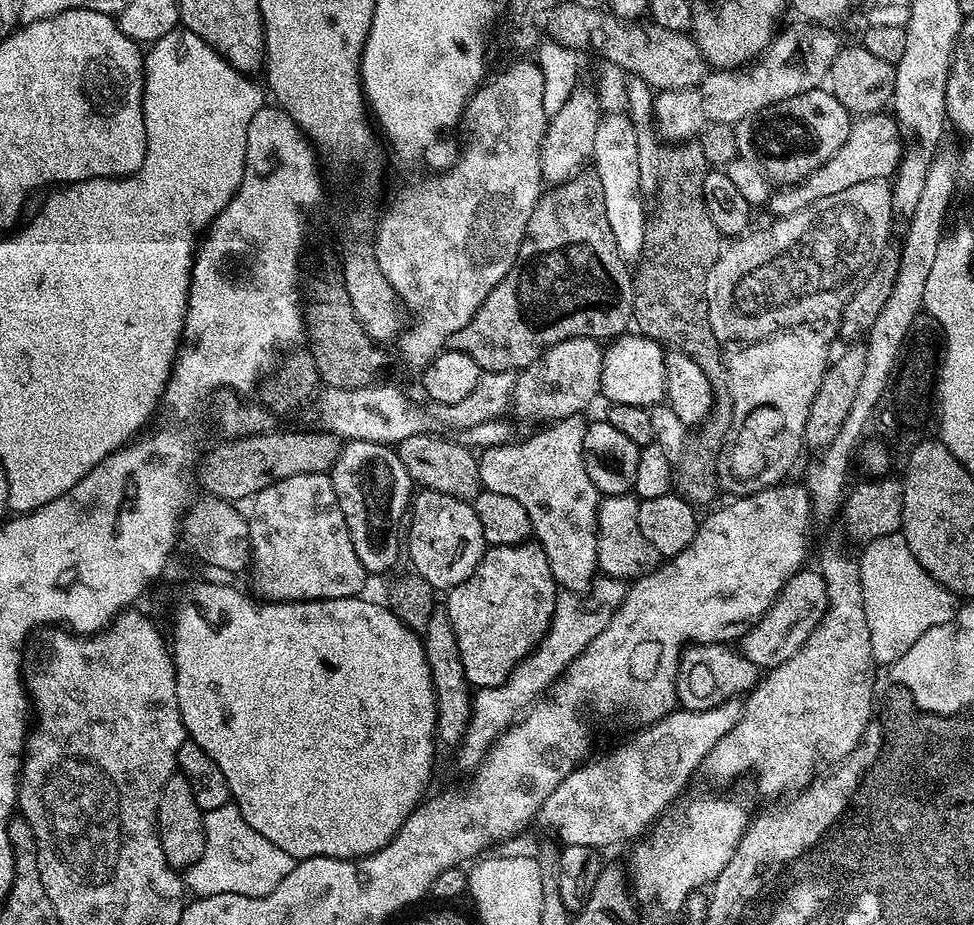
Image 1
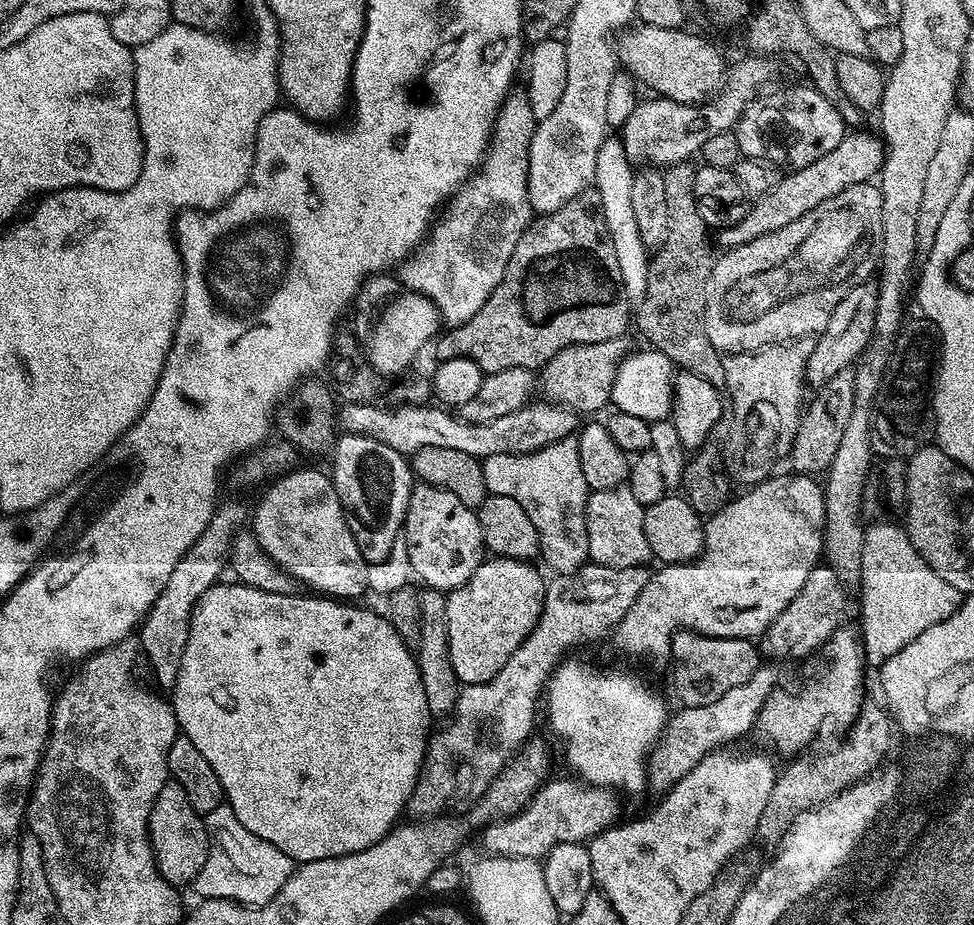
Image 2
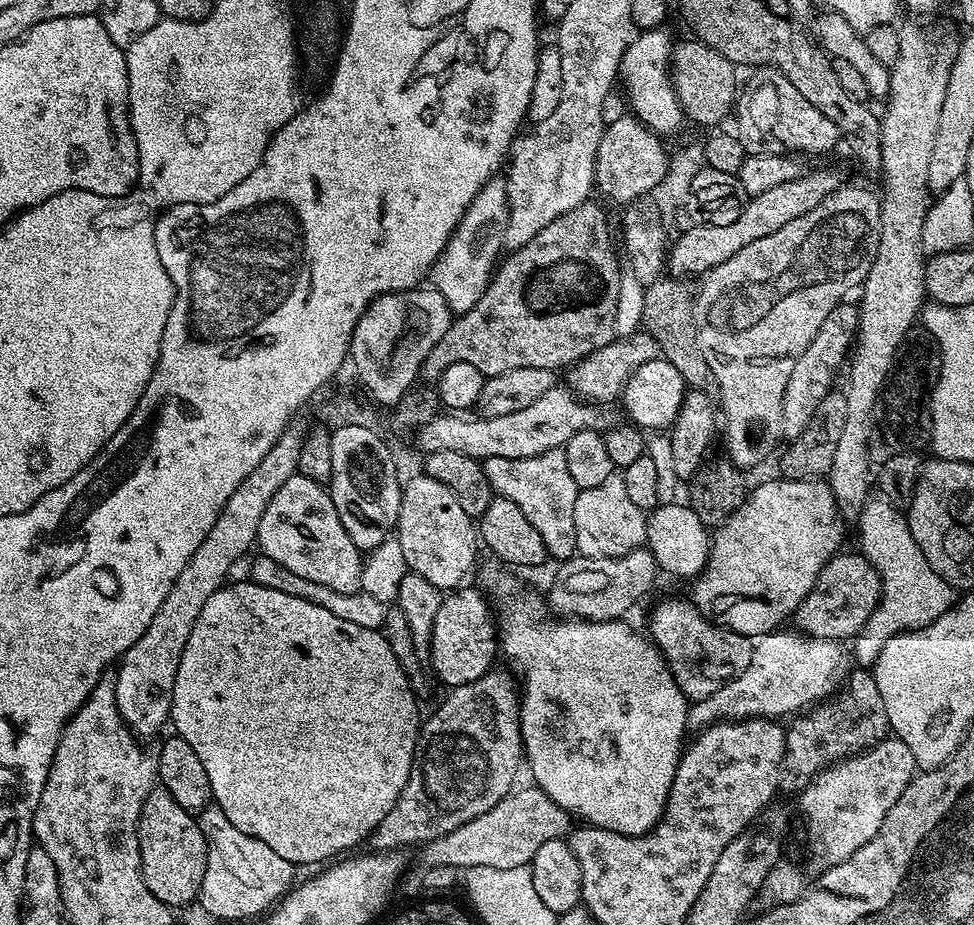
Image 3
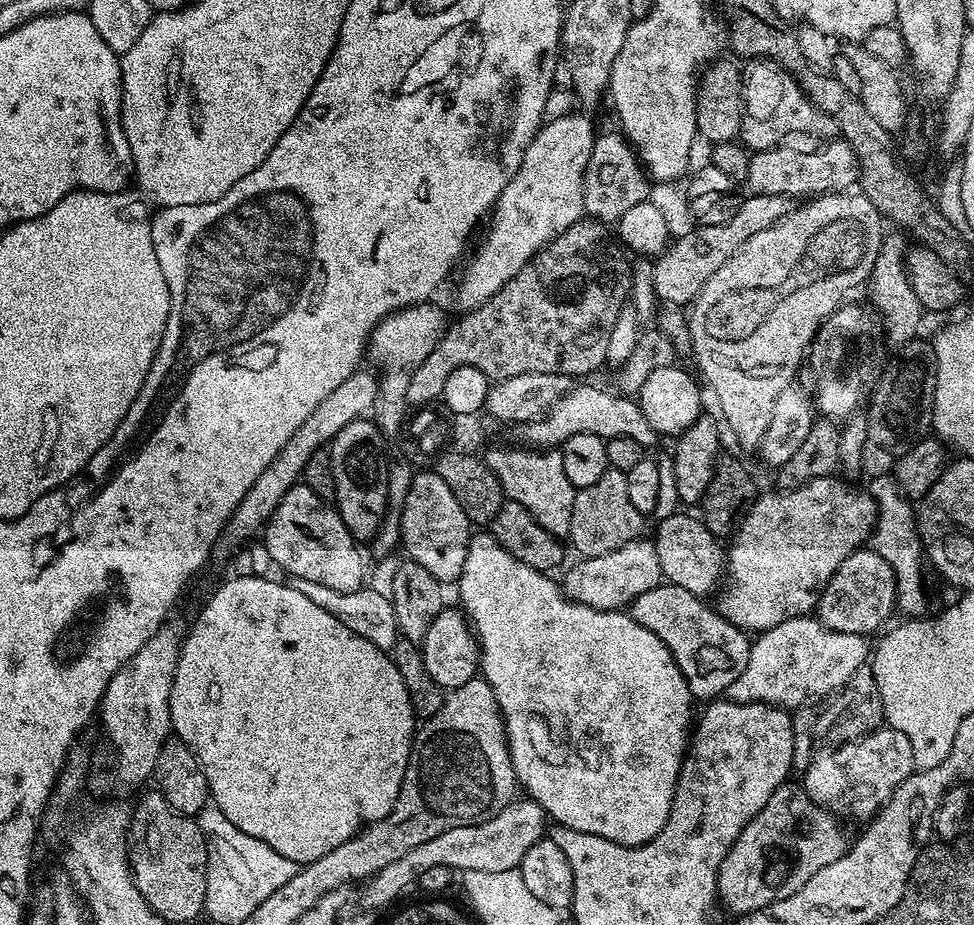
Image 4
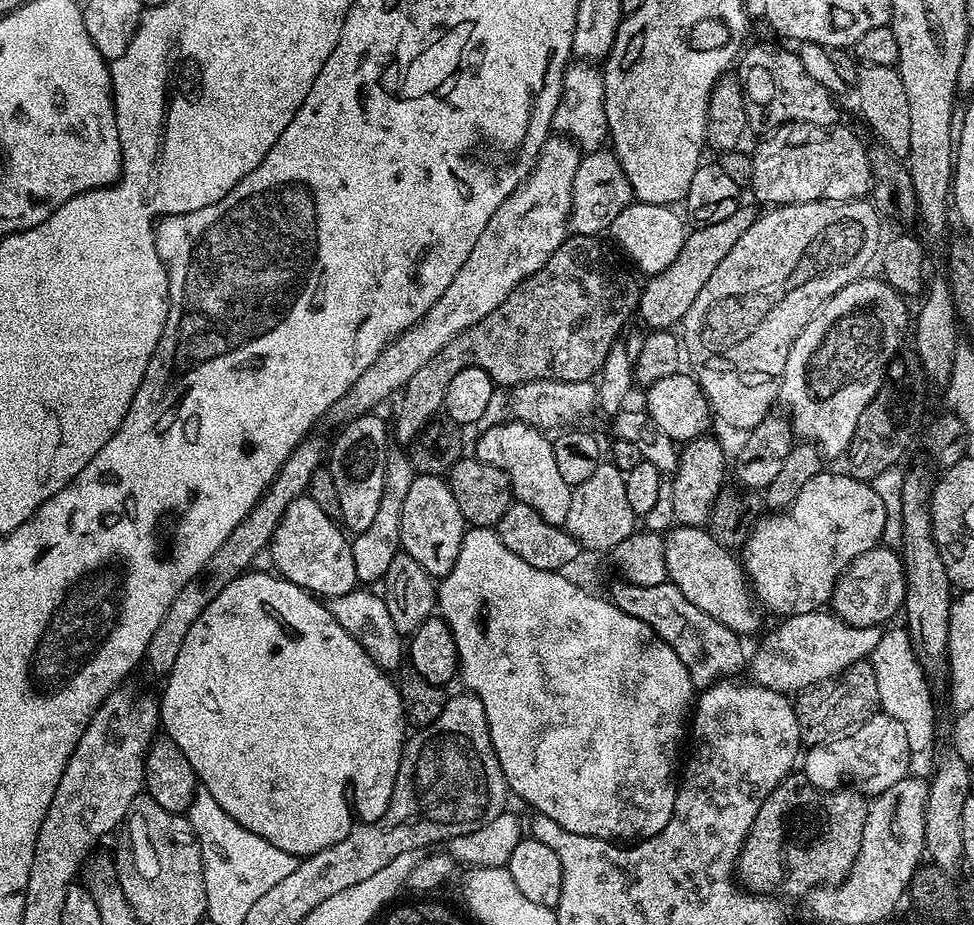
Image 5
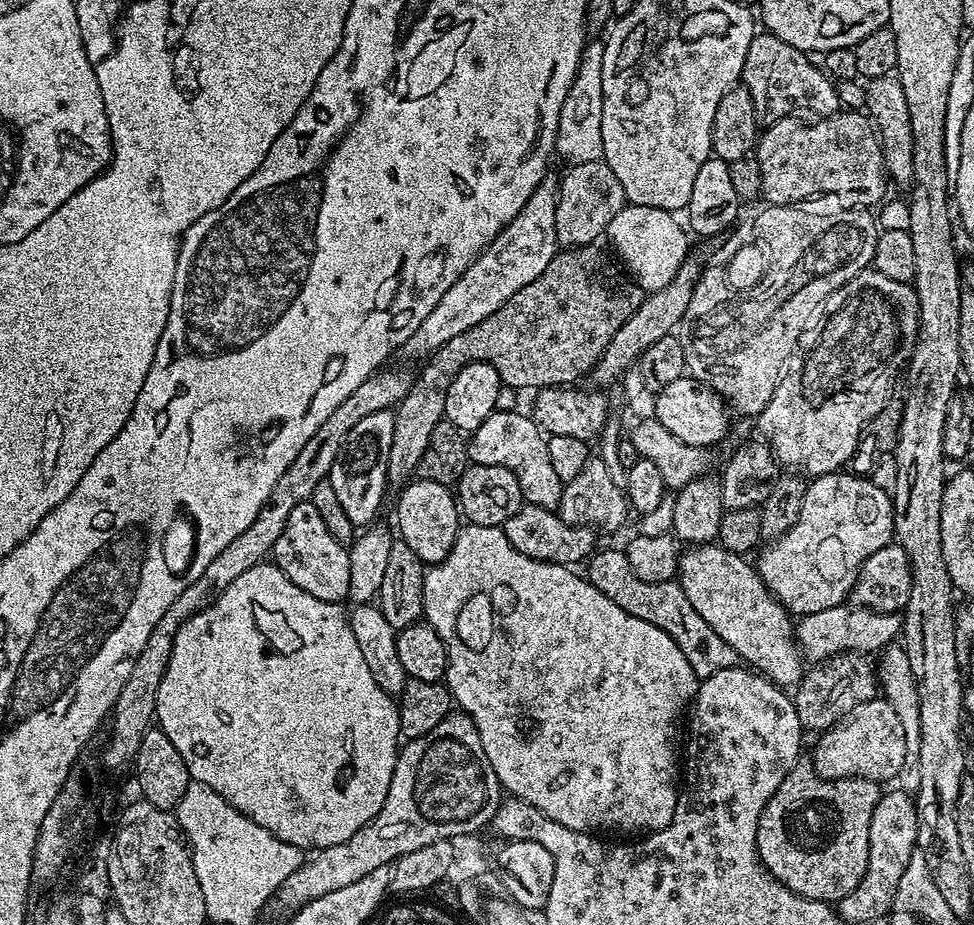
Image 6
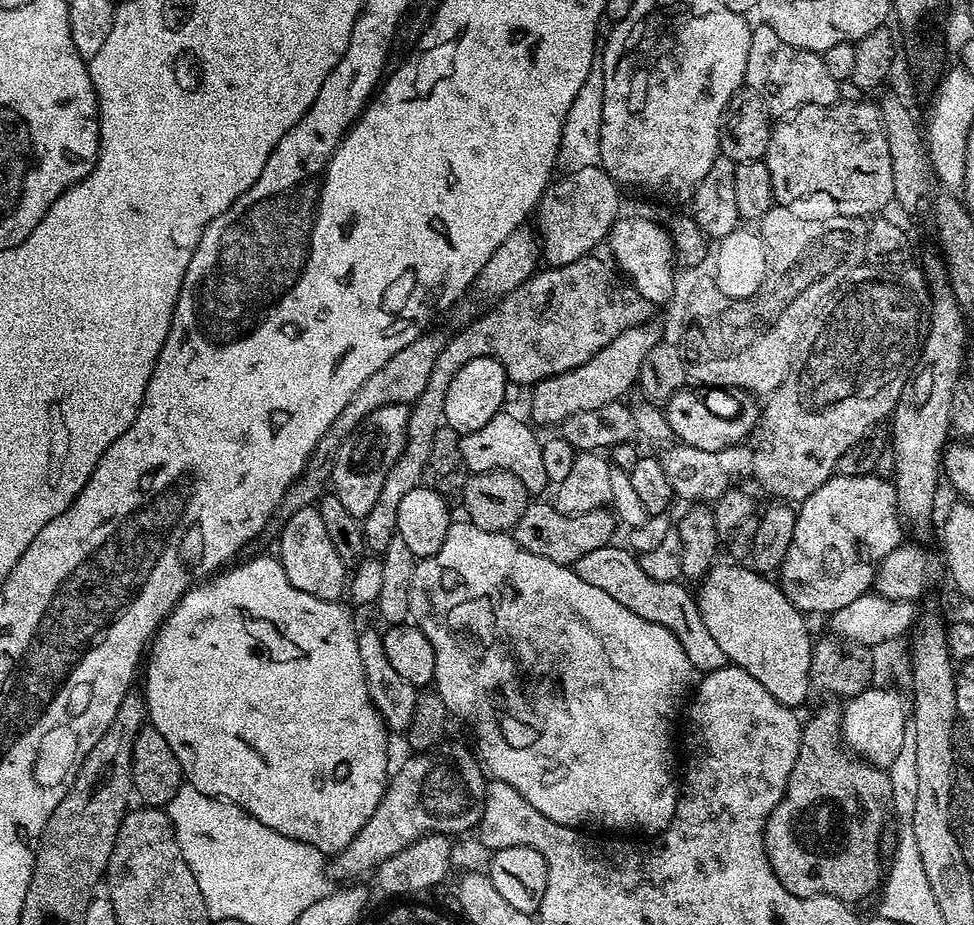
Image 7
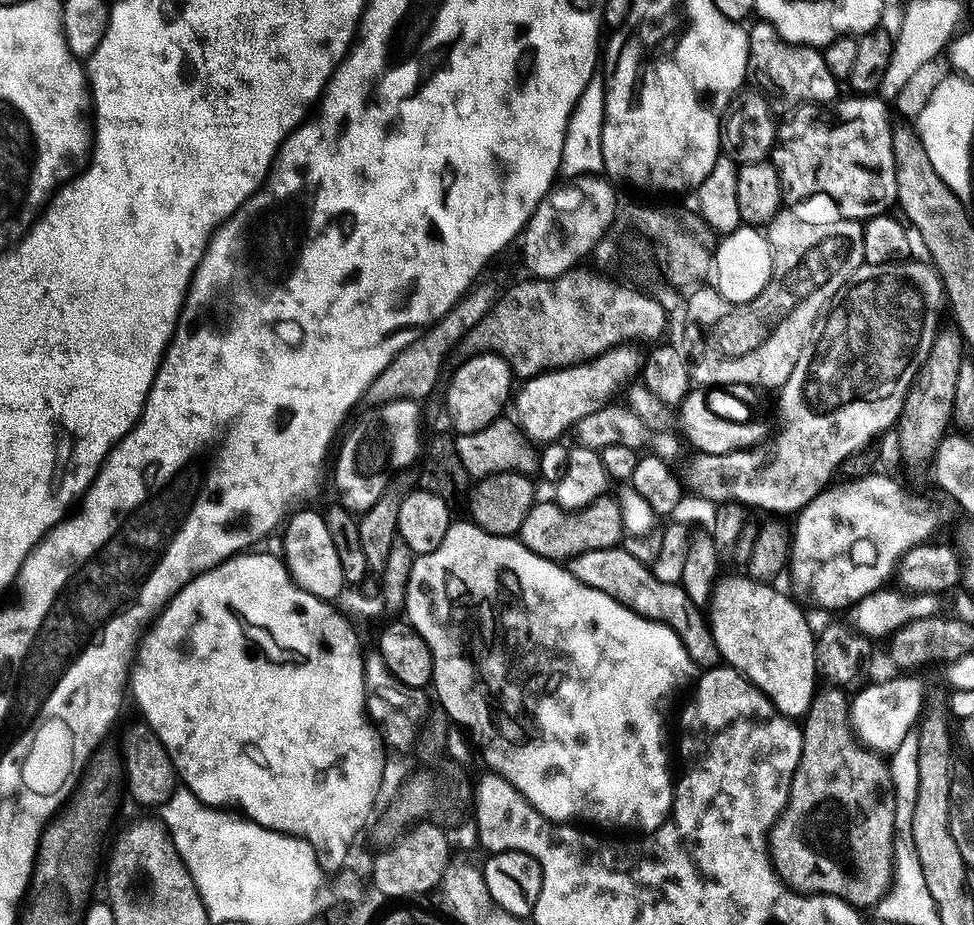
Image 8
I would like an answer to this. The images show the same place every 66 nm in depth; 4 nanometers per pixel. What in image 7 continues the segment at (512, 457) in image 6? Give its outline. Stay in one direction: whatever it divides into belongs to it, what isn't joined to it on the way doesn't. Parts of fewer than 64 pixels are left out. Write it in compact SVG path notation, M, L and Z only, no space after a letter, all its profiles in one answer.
M501 410L494 414L494 418L490 418L490 422L486 422L486 426L461 436L462 462L466 462L469 473L509 472L518 478L518 482L522 482L522 486L526 486L530 494L547 489L549 482L542 462L542 440L541 437L536 437L537 429L525 420L511 416L508 410Z

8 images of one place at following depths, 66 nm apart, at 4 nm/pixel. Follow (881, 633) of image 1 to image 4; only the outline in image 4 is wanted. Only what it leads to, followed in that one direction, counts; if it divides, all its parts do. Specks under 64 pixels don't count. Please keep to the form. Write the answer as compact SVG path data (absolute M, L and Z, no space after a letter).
M891 475L874 476L867 481L866 491L876 500L876 524L872 527L870 547L886 558L890 570L894 570L896 579L896 607L900 612L908 612L909 617L916 618L927 602L928 596L924 593L924 566L926 558L922 553L920 534L916 531L916 512L913 501L909 500L896 486Z

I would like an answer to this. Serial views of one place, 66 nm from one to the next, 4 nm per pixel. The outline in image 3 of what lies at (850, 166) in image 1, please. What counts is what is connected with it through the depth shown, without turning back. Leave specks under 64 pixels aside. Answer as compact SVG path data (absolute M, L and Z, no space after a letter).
M816 168L813 172L805 171L790 182L782 182L763 194L751 197L745 202L742 214L738 214L738 218L734 218L734 222L726 226L691 226L692 228L686 229L676 241L671 241L667 249L667 271L676 278L693 278L692 276L706 274L711 268L722 266L726 258L734 258L734 254L738 254L738 250L743 250L745 246L750 246L750 242L758 242L758 238L767 238L770 234L782 230L786 222L794 222L794 218L810 214L814 206L822 203L832 192L837 192L841 186L842 180L834 169Z

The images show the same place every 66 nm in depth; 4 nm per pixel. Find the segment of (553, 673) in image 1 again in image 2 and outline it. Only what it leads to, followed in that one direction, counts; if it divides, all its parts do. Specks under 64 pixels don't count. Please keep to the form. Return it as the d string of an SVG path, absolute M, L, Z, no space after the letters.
M586 562L577 571L553 575L552 580L550 578L545 583L544 605L538 622L532 633L522 642L522 646L514 650L514 654L510 654L506 666L502 666L502 670L498 670L498 674L494 674L490 682L463 685L452 715L445 723L449 724L437 736L436 733L429 735L428 749L424 751L424 764L416 779L416 788L408 802L407 811L413 812L413 817L416 818L435 818L445 814L463 813L479 802L497 774L533 735L532 723L536 720L536 712L538 716L538 705L552 671L565 657L575 653L572 652L575 648L600 640L607 632L609 635L626 614L626 610L634 606L649 575L649 571L642 566L616 568L591 562Z

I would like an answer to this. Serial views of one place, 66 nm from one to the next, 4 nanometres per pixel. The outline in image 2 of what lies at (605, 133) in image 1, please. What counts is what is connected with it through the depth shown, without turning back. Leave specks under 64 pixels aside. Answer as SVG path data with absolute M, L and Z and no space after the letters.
M605 138L598 150L596 179L594 187L602 198L602 210L606 230L610 230L610 242L614 242L614 258L618 258L618 270L622 274L624 298L629 305L635 306L646 296L648 281L648 262L650 250L643 244L630 202L634 165L624 152L624 144L618 138Z

